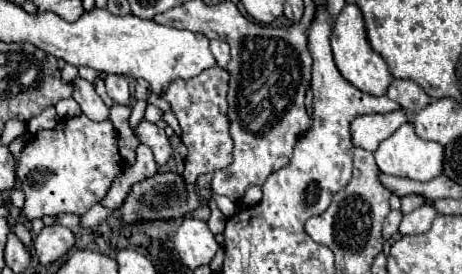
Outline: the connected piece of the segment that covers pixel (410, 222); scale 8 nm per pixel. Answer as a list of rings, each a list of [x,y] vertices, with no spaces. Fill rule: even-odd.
[[[431,203],[415,209],[409,215],[403,215],[403,221],[399,225],[399,233],[401,235],[421,235],[427,233],[427,229],[431,229],[431,221],[435,219],[437,211],[433,209]]]

